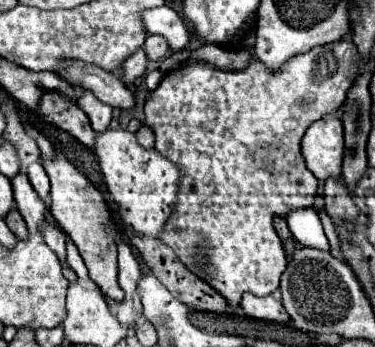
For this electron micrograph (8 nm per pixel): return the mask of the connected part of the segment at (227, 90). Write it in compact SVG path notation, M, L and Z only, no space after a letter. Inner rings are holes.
M339 40L291 56L281 72L267 72L255 56L251 56L243 70L227 72L203 62L183 64L177 70L167 72L157 90L151 92L151 98L145 104L145 126L155 134L155 150L171 160L181 172L179 196L159 238L173 248L175 256L187 270L205 280L227 300L231 312L239 308L245 292L267 296L279 288L287 258L281 254L281 242L273 228L273 218L285 218L293 210L311 208L319 184L305 168L301 138L309 124L335 112L345 102L347 90L359 74L359 64L355 44L351 40Z

